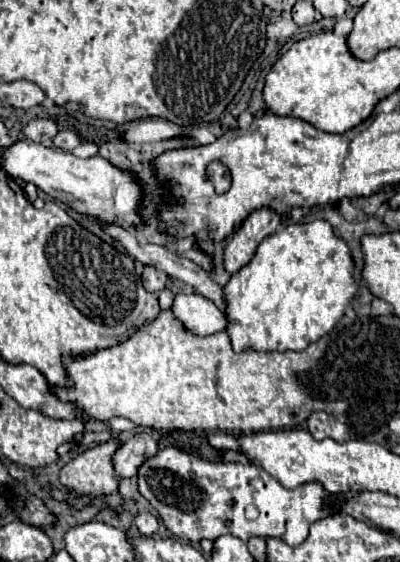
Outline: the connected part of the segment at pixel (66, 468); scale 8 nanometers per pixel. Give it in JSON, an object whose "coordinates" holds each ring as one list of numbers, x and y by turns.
{"coordinates":[[110,440,78,454,62,466,60,484,76,494,90,494,96,498,114,494,118,490,118,478,112,468,112,452,120,444,120,440]]}

